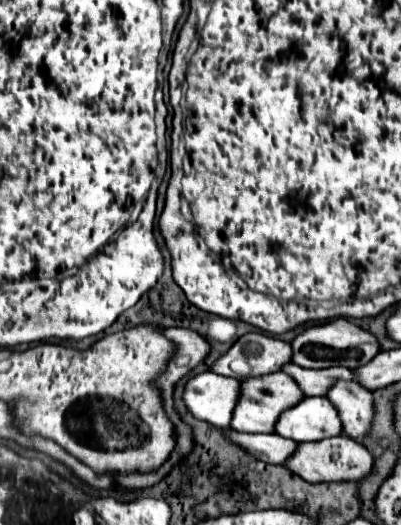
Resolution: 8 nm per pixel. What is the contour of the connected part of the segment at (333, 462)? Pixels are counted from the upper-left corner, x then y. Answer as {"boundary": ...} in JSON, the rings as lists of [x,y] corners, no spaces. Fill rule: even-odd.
{"boundary":[[[338,435],[338,437],[320,439],[320,441],[298,443],[298,449],[282,463],[282,467],[286,467],[288,471],[300,475],[302,479],[306,479],[310,483],[360,481],[362,477],[366,477],[366,473],[370,473],[372,461],[374,459],[366,451],[366,447],[362,447],[360,443],[356,443],[354,439],[350,439],[346,435]]]}

